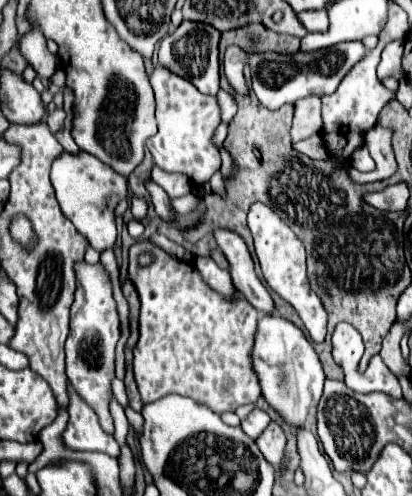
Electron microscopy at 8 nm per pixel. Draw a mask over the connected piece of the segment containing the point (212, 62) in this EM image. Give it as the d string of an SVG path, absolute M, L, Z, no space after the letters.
M182 22L172 34L168 34L158 48L158 62L172 70L174 74L192 82L202 94L216 96L220 88L220 62L218 62L218 44L220 44L220 30L208 24L198 22Z

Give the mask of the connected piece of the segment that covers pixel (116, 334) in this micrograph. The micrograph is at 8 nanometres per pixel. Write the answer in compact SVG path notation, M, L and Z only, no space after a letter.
M78 262L76 264L76 296L70 312L70 334L66 340L66 376L78 396L88 402L100 418L104 432L114 434L114 420L110 414L112 400L112 380L114 380L114 360L116 344L120 340L120 318L116 310L116 300L112 294L110 274L98 264Z

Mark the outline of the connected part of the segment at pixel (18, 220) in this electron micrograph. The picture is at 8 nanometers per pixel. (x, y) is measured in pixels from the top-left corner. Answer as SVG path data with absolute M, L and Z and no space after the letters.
M16 214L10 222L10 236L18 242L24 250L32 250L38 244L38 236L32 228L32 222L24 214Z

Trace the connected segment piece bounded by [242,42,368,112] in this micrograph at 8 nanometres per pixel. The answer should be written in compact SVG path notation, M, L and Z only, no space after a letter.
M342 42L332 48L300 52L300 54L278 54L278 52L248 52L242 54L244 66L252 70L252 90L260 104L268 110L278 110L284 104L294 104L300 98L310 94L324 96L332 94L342 78L350 72L354 64L358 64L366 56L366 46L362 42Z

